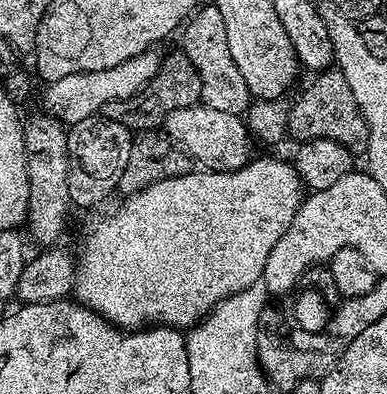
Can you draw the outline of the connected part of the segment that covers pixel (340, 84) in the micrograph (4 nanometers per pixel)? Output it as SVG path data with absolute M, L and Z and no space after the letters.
M337 69L320 71L314 76L315 79L299 95L299 100L290 104L287 113L287 135L295 138L299 143L313 141L314 138L328 138L329 141L339 142L350 149L363 149L367 146L367 122L357 105L353 101L353 89L349 89L349 81Z

